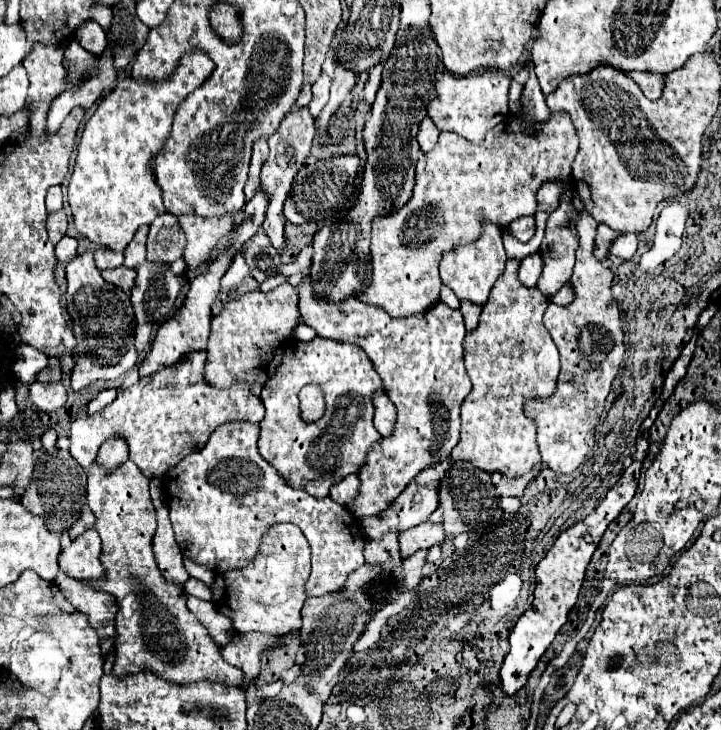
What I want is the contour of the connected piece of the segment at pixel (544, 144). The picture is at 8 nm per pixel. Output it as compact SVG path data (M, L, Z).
M554 116L546 122L546 124L538 124L538 136L530 138L522 132L522 126L518 128L518 124L508 124L508 122L502 122L498 124L494 130L490 130L486 134L486 140L480 144L480 146L468 146L468 140L458 136L458 134L452 134L452 132L442 132L440 138L438 138L438 144L434 150L430 150L426 154L426 170L416 174L416 186L414 186L414 194L412 198L408 200L406 206L402 206L400 210L388 214L388 216L378 216L372 220L372 244L370 244L370 256L372 256L372 282L368 284L366 290L362 292L356 292L356 298L364 304L374 304L382 310L386 310L392 318L408 318L412 314L420 314L420 312L426 312L430 310L432 306L436 306L440 302L440 288L442 288L442 280L438 276L438 260L442 256L442 252L446 252L448 248L454 248L454 244L468 244L470 240L476 240L478 238L478 232L480 232L480 226L482 226L482 220L490 220L492 224L498 224L498 226L506 226L508 222L512 220L518 220L522 216L534 216L536 212L536 192L538 188L546 182L546 180L552 180L554 176L570 176L572 172L572 162L574 162L574 156L578 152L578 136L574 132L574 126L570 124L570 118L568 116Z

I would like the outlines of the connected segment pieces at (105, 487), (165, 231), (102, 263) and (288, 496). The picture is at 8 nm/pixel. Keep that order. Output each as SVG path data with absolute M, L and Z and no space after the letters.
M98 462L88 468L86 498L96 516L94 528L102 538L100 560L106 568L106 580L86 580L84 584L110 592L118 600L116 664L112 672L122 676L150 668L160 678L176 684L210 680L238 686L242 674L238 668L222 660L222 654L218 652L220 646L186 608L186 590L182 586L168 584L156 566L152 554L156 512L148 484L150 480L134 462L124 462L110 472Z
M158 216L148 234L148 260L160 262L176 262L184 256L186 236L174 216Z
M98 248L94 252L96 256L96 266L98 270L108 270L108 268L118 268L124 264L124 256L120 252L110 252L108 248Z
M230 422L216 428L214 436L210 436L208 444L186 456L176 464L176 470L170 470L168 478L168 510L174 526L176 542L184 556L192 558L196 564L210 568L212 572L226 572L230 568L242 568L254 560L260 538L268 532L268 528L276 522L292 522L296 524L308 538L312 548L312 574L306 584L308 596L324 596L330 592L338 592L344 588L344 582L350 572L364 564L362 544L364 536L358 528L358 518L346 508L334 502L330 496L314 498L308 492L298 492L282 482L282 478L266 464L258 452L258 434L260 428L250 422Z

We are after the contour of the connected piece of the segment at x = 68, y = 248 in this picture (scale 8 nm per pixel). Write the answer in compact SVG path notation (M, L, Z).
M64 236L56 244L56 258L58 258L58 262L72 260L76 256L76 248L78 248L78 240L76 238L70 238L70 236Z

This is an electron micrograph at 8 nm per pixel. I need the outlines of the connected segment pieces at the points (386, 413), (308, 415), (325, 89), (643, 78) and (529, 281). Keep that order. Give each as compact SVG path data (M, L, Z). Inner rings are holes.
M382 390L374 392L374 426L382 436L388 436L392 432L394 420L396 420L396 412L394 412L394 404L390 404L388 396Z
M316 384L304 386L298 398L300 398L300 416L304 422L314 422L324 416L326 402L324 402L324 392L320 386Z
M322 72L322 76L316 80L316 84L312 86L312 102L310 102L310 114L316 118L322 108L326 106L330 95L330 76L326 72Z
M628 72L628 76L642 88L644 96L650 100L658 100L664 90L664 74L652 74L652 72Z
M532 254L532 256L526 256L522 260L522 266L520 266L520 272L518 272L518 278L524 286L530 286L534 288L538 284L538 278L540 278L540 272L542 272L542 266L544 266L544 260L542 260L542 254Z

